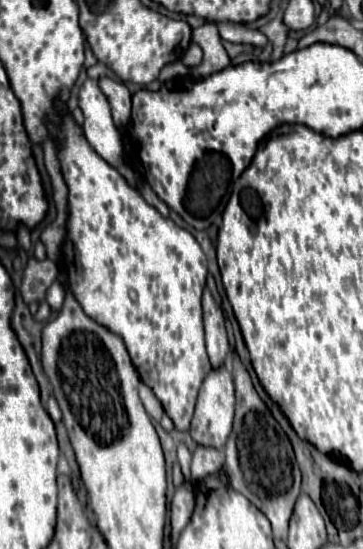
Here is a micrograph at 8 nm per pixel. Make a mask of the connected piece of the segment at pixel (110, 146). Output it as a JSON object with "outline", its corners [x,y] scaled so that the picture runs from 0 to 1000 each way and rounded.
{"outline":[[[240,144],[218,166],[218,195],[229,199],[234,224],[229,239],[251,268],[311,304],[339,297],[339,257],[333,242],[306,217],[306,195],[273,151]]]}

